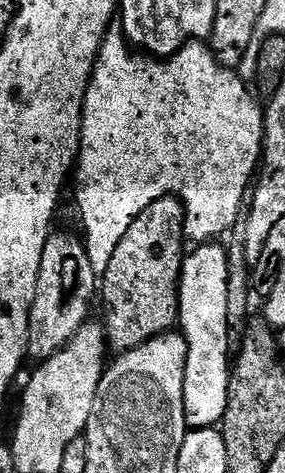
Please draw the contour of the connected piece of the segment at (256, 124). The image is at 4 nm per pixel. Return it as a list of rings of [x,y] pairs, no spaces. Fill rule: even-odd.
[[[114,30],[107,35],[102,42],[101,51],[98,52],[94,74],[86,91],[86,105],[82,111],[82,146],[78,153],[76,165],[78,212],[82,215],[82,228],[86,231],[84,243],[88,254],[88,262],[92,262],[92,270],[99,278],[108,270],[108,262],[112,262],[112,254],[116,254],[116,246],[120,246],[120,238],[124,238],[124,234],[128,234],[132,222],[142,219],[146,211],[158,203],[159,200],[177,198],[188,209],[187,241],[200,245],[222,238],[218,236],[224,235],[237,222],[238,215],[240,215],[239,220],[243,215],[244,205],[247,203],[248,193],[252,188],[252,181],[264,160],[266,117],[263,105],[258,105],[259,97],[253,91],[250,93],[246,89],[246,84],[238,77],[239,73],[237,71],[222,67],[218,63],[218,59],[215,58],[213,51],[205,43],[191,42],[182,47],[176,55],[165,58],[155,58],[149,54],[137,56],[133,51],[137,52],[131,47],[121,31]]]

